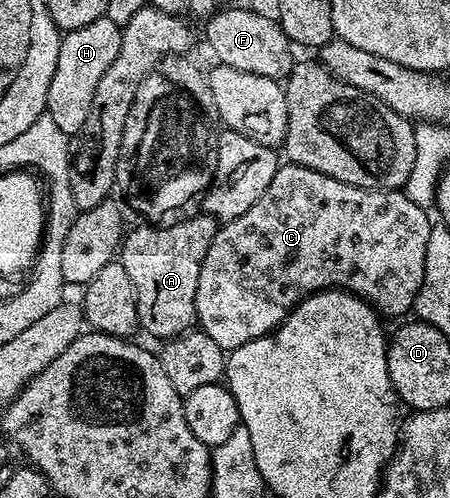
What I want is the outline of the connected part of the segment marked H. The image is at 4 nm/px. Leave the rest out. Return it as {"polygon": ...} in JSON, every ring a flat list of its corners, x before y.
{"polygon":[[107,16,87,23,87,27,68,30,61,38,59,59,55,62,55,75,51,75,51,87,47,87,45,113,55,119,59,131,66,135,80,134,87,115,91,115,91,103,99,87,99,79,111,67,115,55,119,55,122,26,116,25]]}

